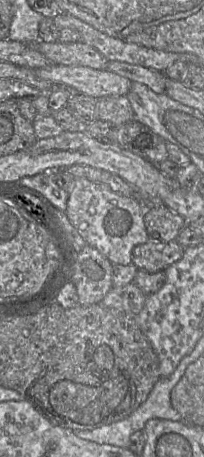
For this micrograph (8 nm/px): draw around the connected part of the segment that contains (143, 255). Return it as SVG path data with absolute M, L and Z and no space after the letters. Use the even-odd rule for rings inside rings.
M148 239L133 249L132 264L149 273L164 271L182 258L184 249L175 240L160 242Z

